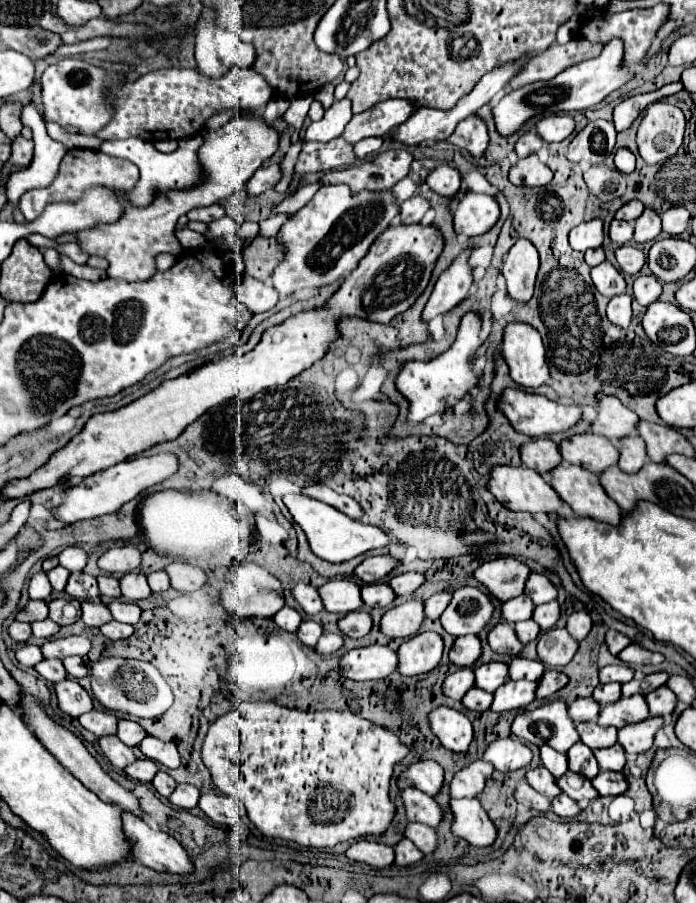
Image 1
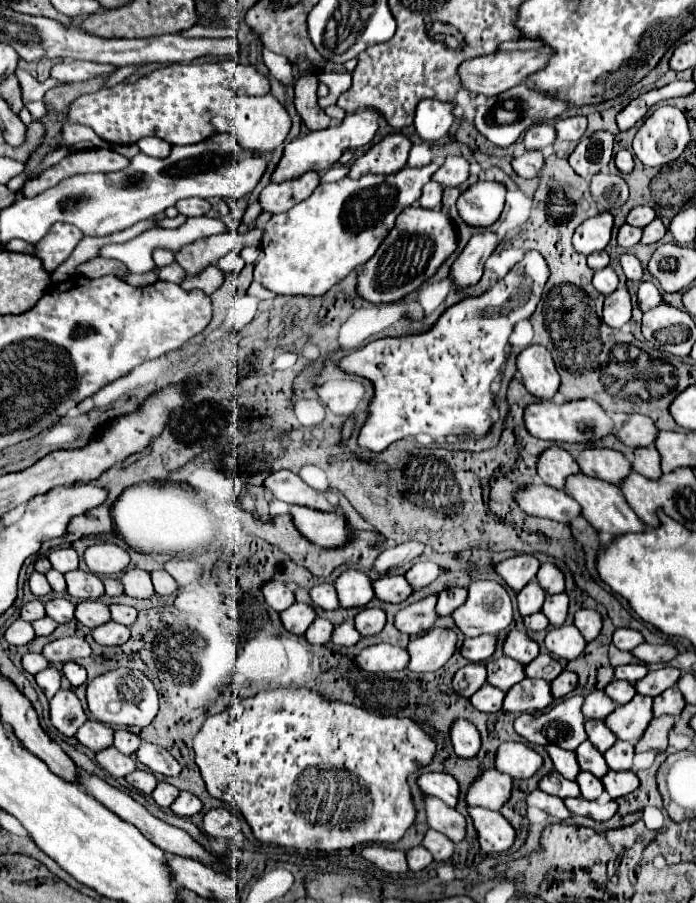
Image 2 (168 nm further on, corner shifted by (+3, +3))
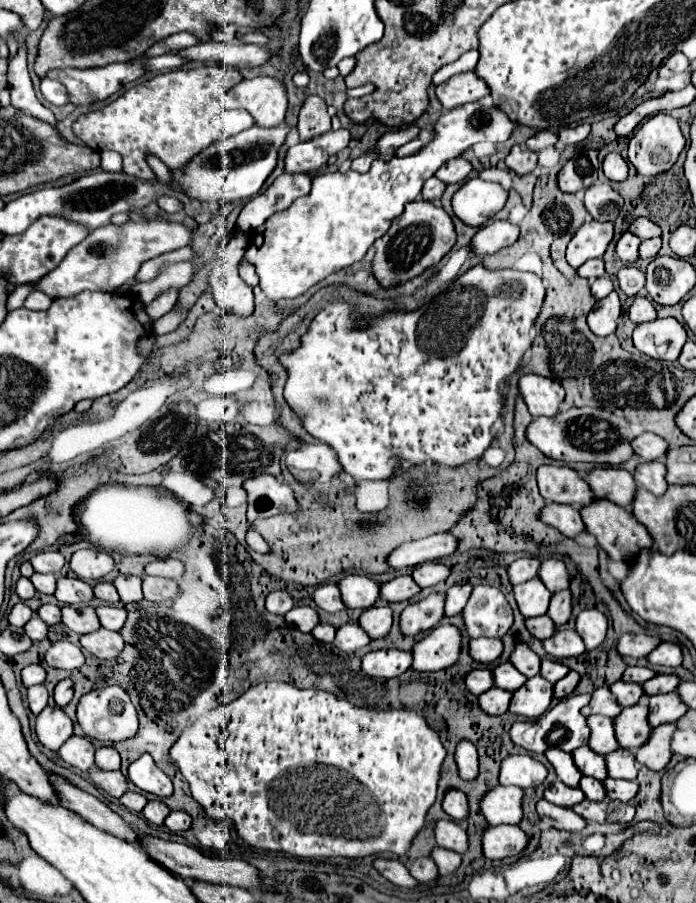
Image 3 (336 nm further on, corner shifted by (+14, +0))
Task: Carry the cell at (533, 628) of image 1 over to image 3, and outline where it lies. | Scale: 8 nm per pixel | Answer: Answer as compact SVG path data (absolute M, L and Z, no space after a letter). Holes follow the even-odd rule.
M548 615L526 619L526 627L528 627L528 631L530 631L536 639L540 639L540 641L552 637L554 631L556 631L556 625L554 625L554 621L552 621Z

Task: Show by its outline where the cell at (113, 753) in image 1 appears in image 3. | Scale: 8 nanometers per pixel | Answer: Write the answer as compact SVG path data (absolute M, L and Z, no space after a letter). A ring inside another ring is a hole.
M96 767L90 769L90 779L110 797L120 799L124 791L128 791L128 781L120 771L96 771Z

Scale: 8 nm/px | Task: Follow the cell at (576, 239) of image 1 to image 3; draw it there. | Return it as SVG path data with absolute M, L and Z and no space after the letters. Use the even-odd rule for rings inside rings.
M600 221L584 223L568 245L566 261L574 269L578 269L582 263L586 263L586 259L602 257L612 237L614 237L614 223L600 223Z

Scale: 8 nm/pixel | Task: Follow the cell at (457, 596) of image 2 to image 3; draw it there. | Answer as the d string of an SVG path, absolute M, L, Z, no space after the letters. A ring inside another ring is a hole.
M454 585L454 587L450 587L448 593L446 593L446 607L444 607L446 615L450 617L450 615L462 613L462 609L468 603L470 595L472 595L472 585Z

